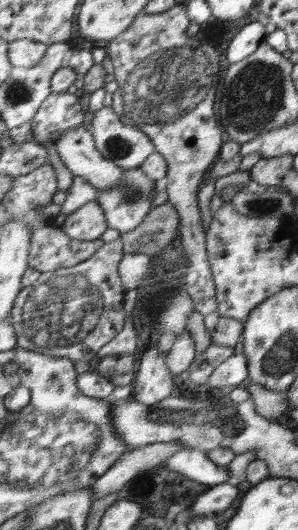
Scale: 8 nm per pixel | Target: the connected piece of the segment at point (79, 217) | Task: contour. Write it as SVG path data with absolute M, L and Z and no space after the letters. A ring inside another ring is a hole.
M98 198L83 205L71 216L64 218L62 223L63 230L79 241L101 239L110 229L107 212Z

